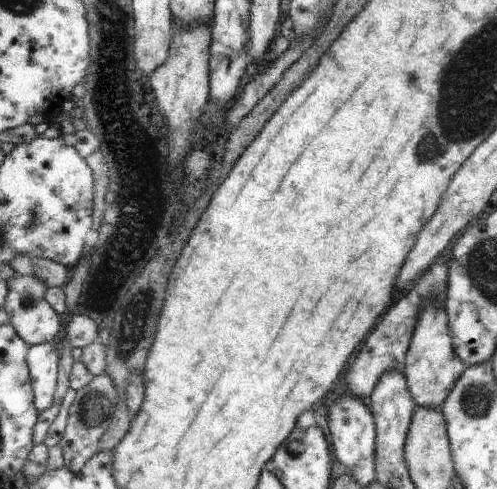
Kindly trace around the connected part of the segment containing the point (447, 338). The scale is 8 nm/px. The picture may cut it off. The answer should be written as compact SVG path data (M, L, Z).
M426 302L420 308L420 314L416 316L416 326L414 326L404 362L403 374L408 382L412 402L420 408L426 406L430 410L439 409L466 367L467 365L454 352L444 304L434 306L432 302Z

